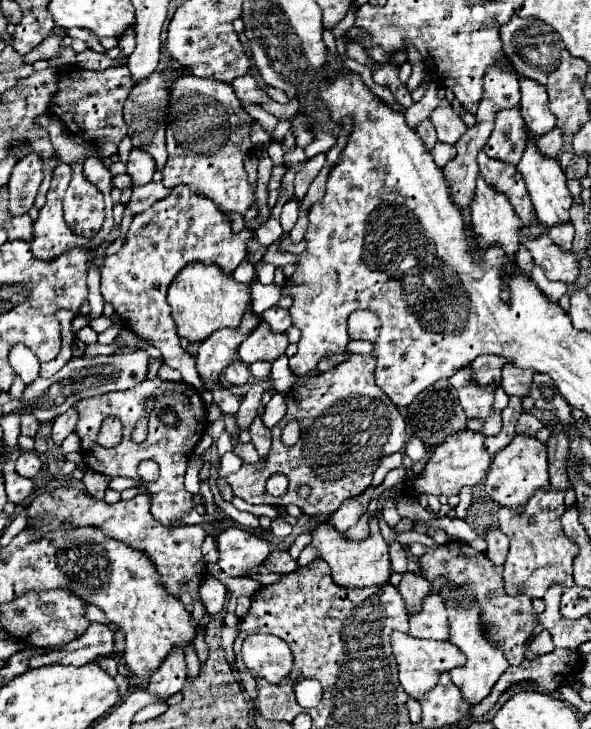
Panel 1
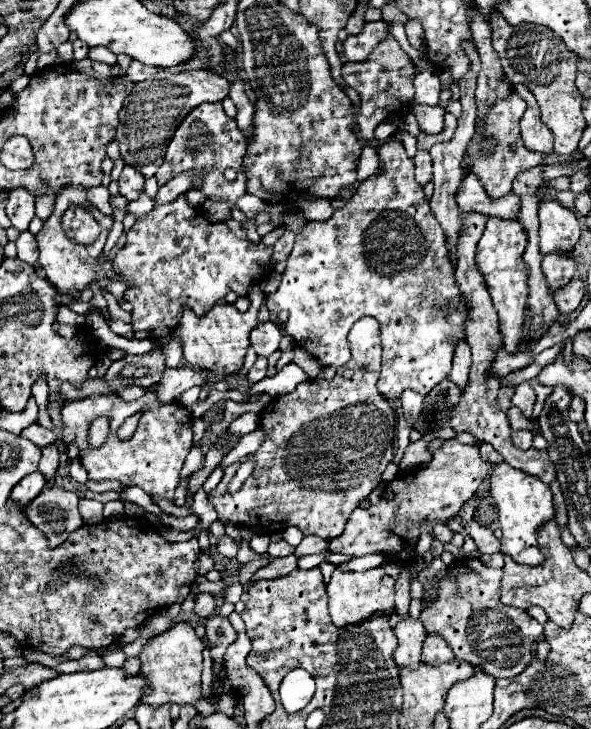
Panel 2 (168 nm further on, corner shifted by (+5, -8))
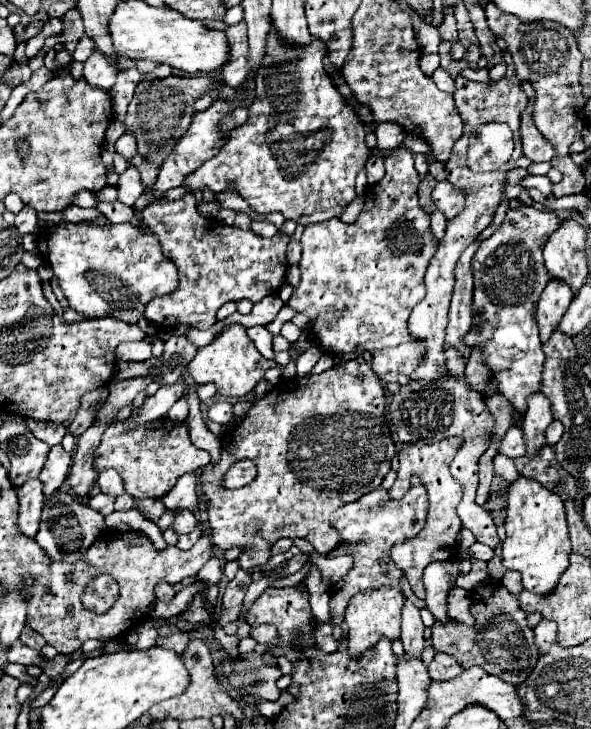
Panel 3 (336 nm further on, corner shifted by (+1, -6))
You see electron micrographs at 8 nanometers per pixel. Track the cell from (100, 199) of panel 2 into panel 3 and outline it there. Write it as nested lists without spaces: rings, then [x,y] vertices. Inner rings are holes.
[[[80,192],[74,196],[72,200],[74,206],[80,206],[80,208],[96,208],[96,196],[94,194],[88,194],[88,192]]]

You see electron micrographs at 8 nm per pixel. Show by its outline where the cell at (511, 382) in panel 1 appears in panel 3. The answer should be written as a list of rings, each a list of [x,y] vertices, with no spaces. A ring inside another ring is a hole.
[[[540,392],[528,398],[528,412],[524,416],[522,432],[526,440],[526,456],[536,456],[548,442],[546,442],[546,428],[554,422],[550,402]]]

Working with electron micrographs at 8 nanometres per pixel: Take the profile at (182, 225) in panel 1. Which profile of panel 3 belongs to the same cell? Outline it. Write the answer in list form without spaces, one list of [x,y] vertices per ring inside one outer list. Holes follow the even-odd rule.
[[[186,194],[180,200],[156,200],[148,204],[142,210],[142,222],[160,238],[164,254],[172,258],[172,262],[178,266],[180,274],[180,286],[172,294],[164,298],[154,298],[148,302],[144,316],[164,328],[174,328],[178,322],[192,324],[198,330],[208,330],[216,322],[216,312],[226,304],[226,302],[240,302],[240,300],[250,300],[250,302],[260,302],[264,296],[274,294],[280,290],[286,282],[286,270],[288,270],[288,260],[286,260],[286,246],[290,238],[286,234],[276,232],[272,238],[262,238],[250,230],[240,230],[236,226],[224,226],[216,222],[214,218],[204,218],[198,214],[196,208],[196,198],[194,194]]]

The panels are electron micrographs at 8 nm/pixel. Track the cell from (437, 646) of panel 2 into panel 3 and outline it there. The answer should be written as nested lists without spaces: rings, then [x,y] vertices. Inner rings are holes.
[[[436,652],[434,660],[428,666],[428,672],[430,672],[430,678],[434,682],[446,682],[446,680],[452,680],[452,678],[460,676],[462,668],[460,668],[460,664],[452,656]]]

